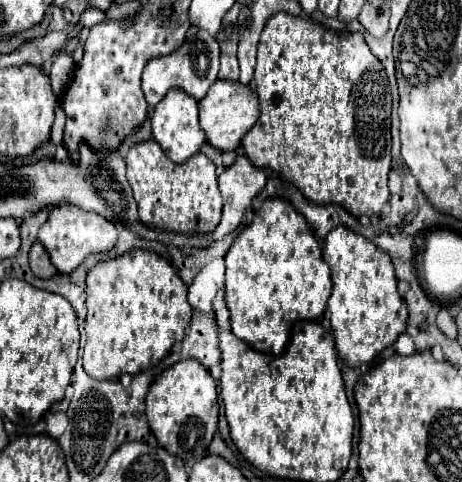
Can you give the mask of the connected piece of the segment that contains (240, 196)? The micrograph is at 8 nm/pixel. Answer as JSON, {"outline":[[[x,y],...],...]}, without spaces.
{"outline":[[[239,155],[235,163],[219,175],[219,189],[223,195],[223,217],[221,223],[207,235],[211,243],[223,239],[227,233],[239,227],[245,209],[251,205],[253,197],[265,187],[265,183],[265,171],[253,167],[245,155]]]}

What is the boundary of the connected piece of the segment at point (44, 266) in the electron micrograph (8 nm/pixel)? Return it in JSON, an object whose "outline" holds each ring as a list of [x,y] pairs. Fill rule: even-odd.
{"outline":[[[35,243],[31,247],[29,265],[31,265],[31,271],[41,279],[51,279],[57,273],[57,269],[53,267],[53,263],[51,263],[51,259],[49,259],[49,255],[41,243]]]}

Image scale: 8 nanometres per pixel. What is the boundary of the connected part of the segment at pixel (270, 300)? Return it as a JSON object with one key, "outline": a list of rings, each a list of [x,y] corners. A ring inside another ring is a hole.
{"outline":[[[280,197],[266,200],[255,213],[253,223],[247,225],[233,241],[225,255],[225,301],[231,311],[231,331],[249,343],[253,349],[279,355],[287,347],[293,323],[296,321],[317,321],[331,295],[331,271],[321,257],[321,247],[307,219],[293,209],[289,201]]]}

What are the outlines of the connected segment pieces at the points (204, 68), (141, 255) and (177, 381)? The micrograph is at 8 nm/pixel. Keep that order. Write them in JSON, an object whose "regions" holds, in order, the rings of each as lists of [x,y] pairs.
{"regions":[[[[199,29],[191,39],[187,39],[173,53],[155,57],[147,63],[147,67],[143,69],[145,99],[149,105],[157,105],[169,89],[181,89],[199,101],[205,97],[209,87],[217,81],[217,71],[219,71],[219,45],[217,45],[215,37],[211,37],[207,31]]],[[[131,249],[121,257],[99,261],[87,273],[83,369],[95,379],[145,371],[161,361],[175,343],[183,341],[191,315],[187,285],[161,255]]],[[[185,359],[185,361],[175,363],[173,367],[165,369],[155,379],[155,383],[149,387],[145,403],[147,403],[145,415],[147,415],[147,421],[151,425],[151,431],[157,437],[159,445],[163,445],[167,449],[167,453],[171,453],[175,457],[181,457],[185,461],[191,459],[191,457],[201,459],[207,453],[207,447],[209,447],[209,443],[211,443],[211,439],[213,439],[213,435],[217,431],[219,405],[217,405],[217,383],[199,361]]]]}

